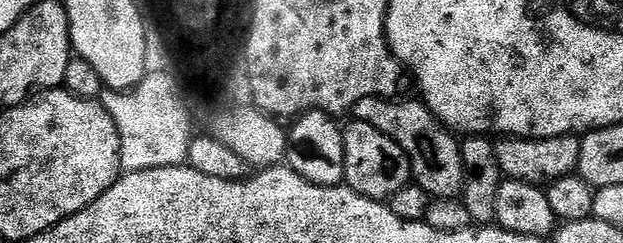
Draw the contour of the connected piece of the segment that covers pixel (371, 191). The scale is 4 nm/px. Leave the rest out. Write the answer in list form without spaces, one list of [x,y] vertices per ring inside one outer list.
[[[350,121],[350,124],[345,124],[342,137],[345,186],[369,199],[388,201],[392,193],[400,193],[400,189],[412,182],[408,153],[404,153],[404,149],[400,149],[392,137],[380,133],[380,129],[367,123]]]

